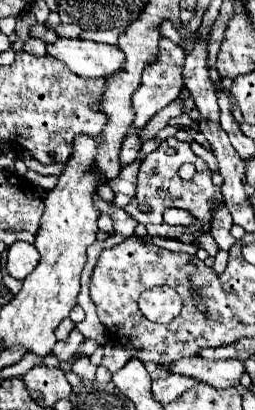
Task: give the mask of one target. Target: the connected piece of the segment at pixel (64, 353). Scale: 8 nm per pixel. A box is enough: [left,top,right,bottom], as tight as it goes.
[53,329,85,361]

